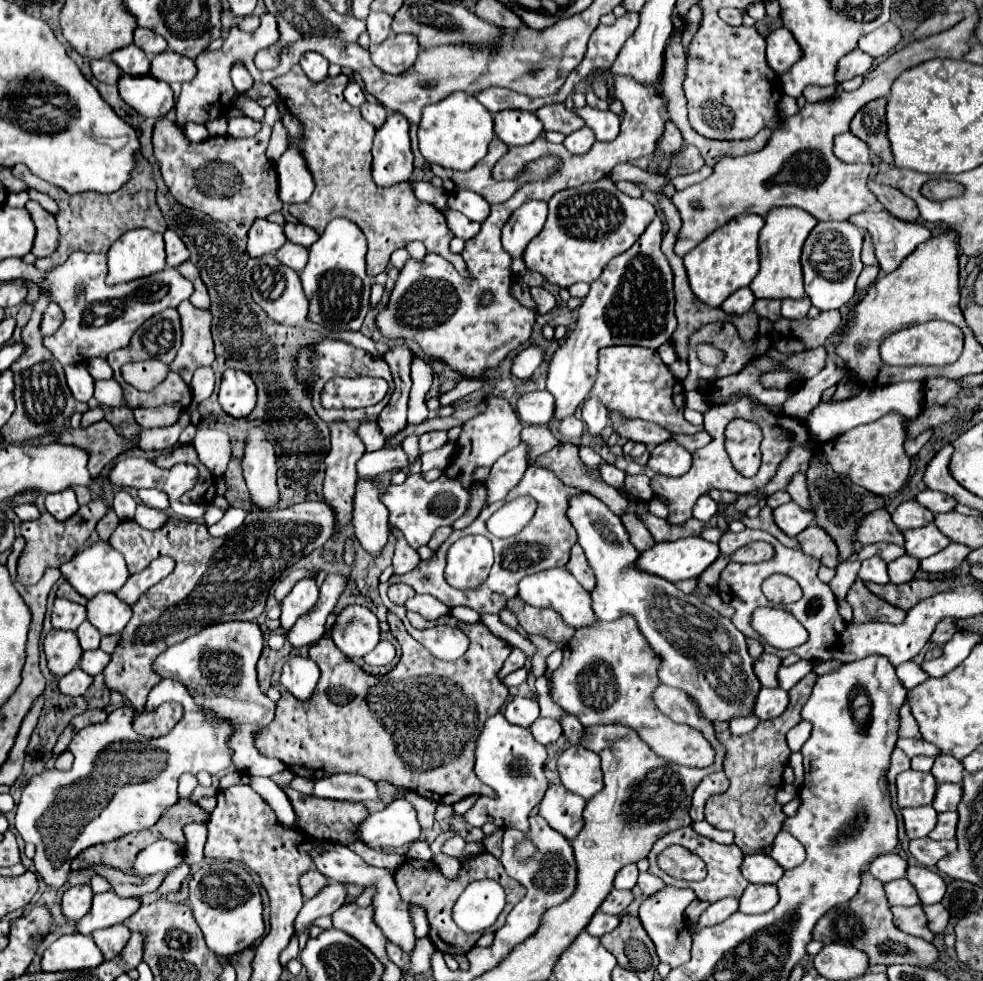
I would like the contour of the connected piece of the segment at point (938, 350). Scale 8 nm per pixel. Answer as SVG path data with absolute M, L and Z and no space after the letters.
M928 321L924 325L912 325L912 327L906 327L904 331L892 333L880 345L880 355L884 361L888 361L888 365L894 365L894 367L914 367L914 365L946 367L960 357L962 341L964 341L964 335L956 325L950 325L944 321Z

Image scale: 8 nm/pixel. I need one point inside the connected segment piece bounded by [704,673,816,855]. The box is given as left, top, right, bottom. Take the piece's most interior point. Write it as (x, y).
(754, 764)

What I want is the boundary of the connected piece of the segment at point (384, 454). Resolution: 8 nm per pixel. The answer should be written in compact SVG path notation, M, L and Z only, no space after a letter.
M386 437L386 445L380 451L364 453L358 461L358 477L360 479L376 479L386 471L401 470L408 467L409 461L401 447L390 443L394 437Z

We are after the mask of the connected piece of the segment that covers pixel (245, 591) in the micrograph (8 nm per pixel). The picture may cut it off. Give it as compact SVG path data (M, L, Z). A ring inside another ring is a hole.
M302 501L286 509L248 511L244 523L220 539L212 537L206 525L178 517L172 517L160 531L146 531L136 521L122 521L116 527L110 545L124 555L130 573L142 571L160 555L170 555L176 561L172 575L154 585L154 589L148 589L132 605L132 619L124 627L122 639L104 669L104 685L110 691L118 691L134 707L133 728L140 735L158 737L158 727L160 733L168 733L178 721L172 719L170 725L162 725L158 715L144 711L148 691L160 681L160 677L152 673L154 659L170 645L196 635L208 625L254 621L264 613L268 591L278 579L278 573L284 573L314 549L324 547L332 533L332 509L324 501Z

